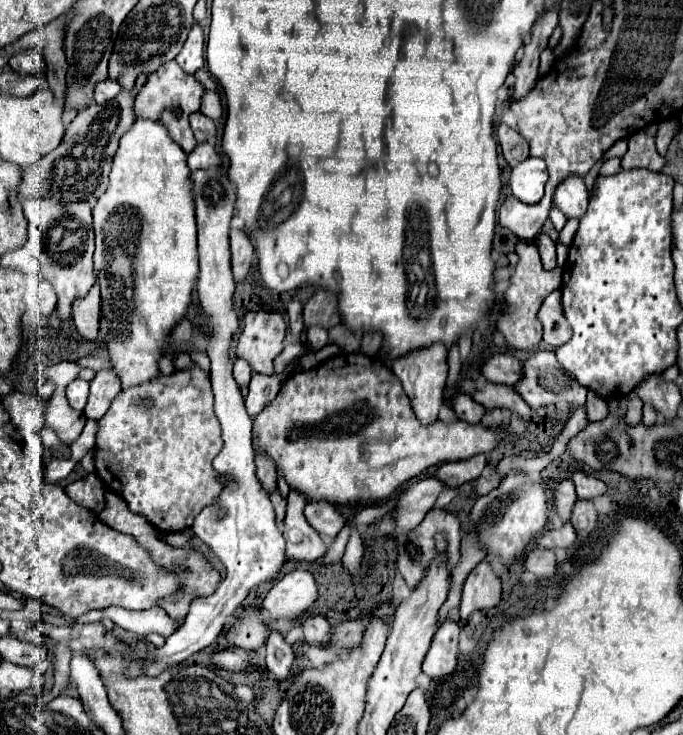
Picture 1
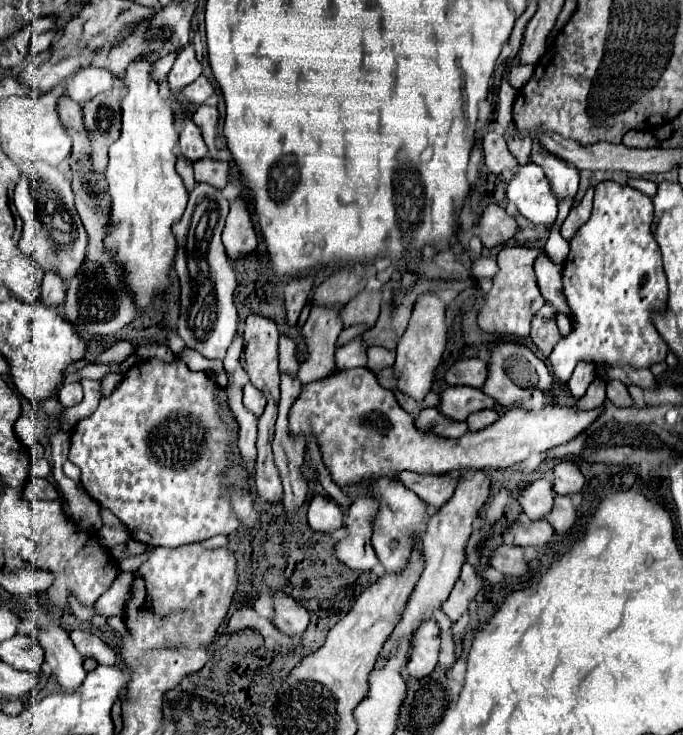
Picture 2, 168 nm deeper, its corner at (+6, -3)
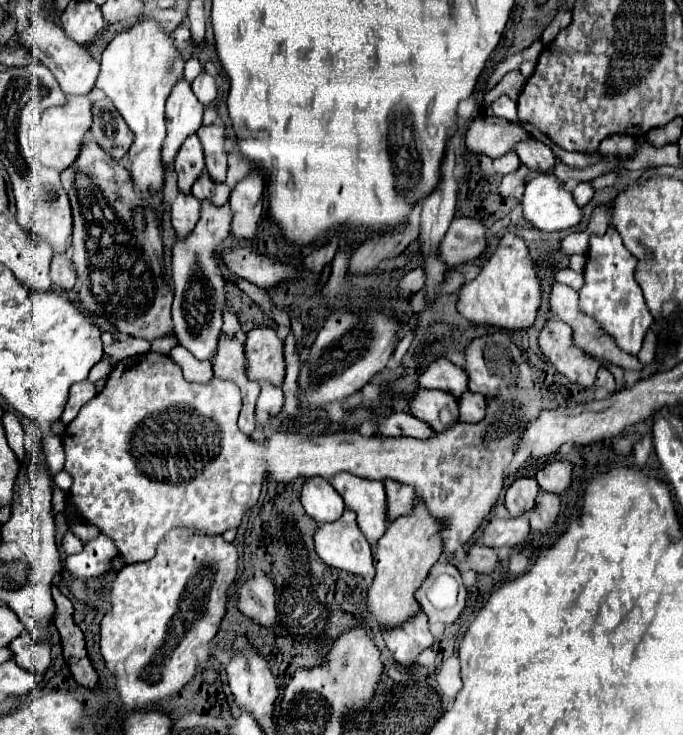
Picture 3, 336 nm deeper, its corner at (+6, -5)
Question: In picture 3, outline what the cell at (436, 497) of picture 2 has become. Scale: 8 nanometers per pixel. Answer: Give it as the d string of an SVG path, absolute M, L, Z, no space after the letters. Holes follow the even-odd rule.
M383 480L387 492L387 520L393 522L395 518L407 514L415 504L415 490L407 484L395 480Z

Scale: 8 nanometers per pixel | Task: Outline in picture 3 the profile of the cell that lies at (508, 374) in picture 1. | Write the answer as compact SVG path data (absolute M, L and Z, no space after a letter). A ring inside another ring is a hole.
M443 358L429 362L429 366L419 374L417 382L421 388L443 390L443 392L453 394L455 398L459 398L463 392L467 392L465 370Z

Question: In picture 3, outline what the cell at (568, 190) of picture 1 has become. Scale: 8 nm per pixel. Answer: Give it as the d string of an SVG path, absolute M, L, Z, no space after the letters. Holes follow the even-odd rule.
M533 138L517 142L513 150L519 156L521 164L527 166L529 170L547 172L551 168L551 162L555 162L555 154L551 152L551 148L539 140L533 140Z

